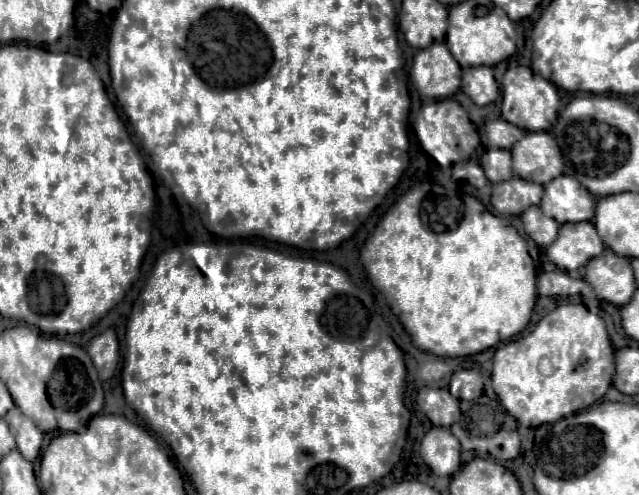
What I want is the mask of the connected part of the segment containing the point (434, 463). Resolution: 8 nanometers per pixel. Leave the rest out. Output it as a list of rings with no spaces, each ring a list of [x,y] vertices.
[[[432,427],[420,443],[420,453],[426,465],[440,477],[454,475],[460,461],[460,441],[446,427]]]

